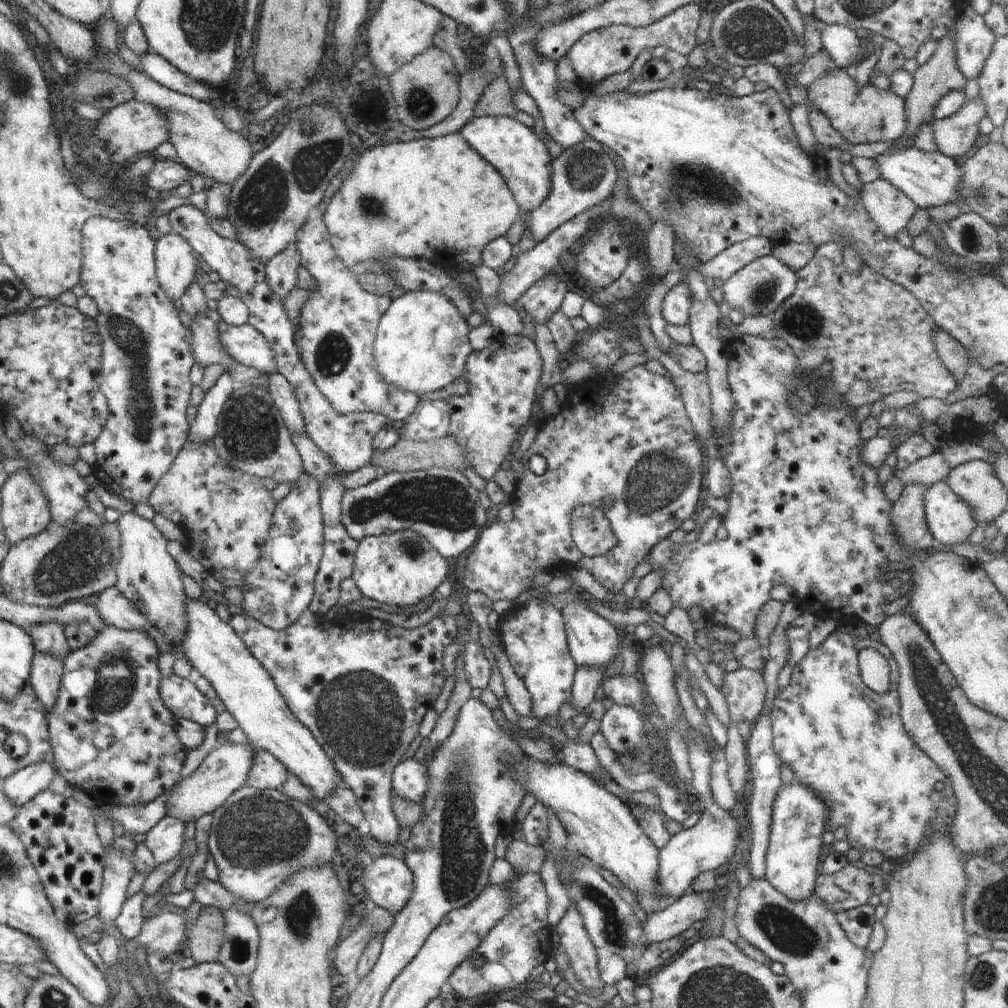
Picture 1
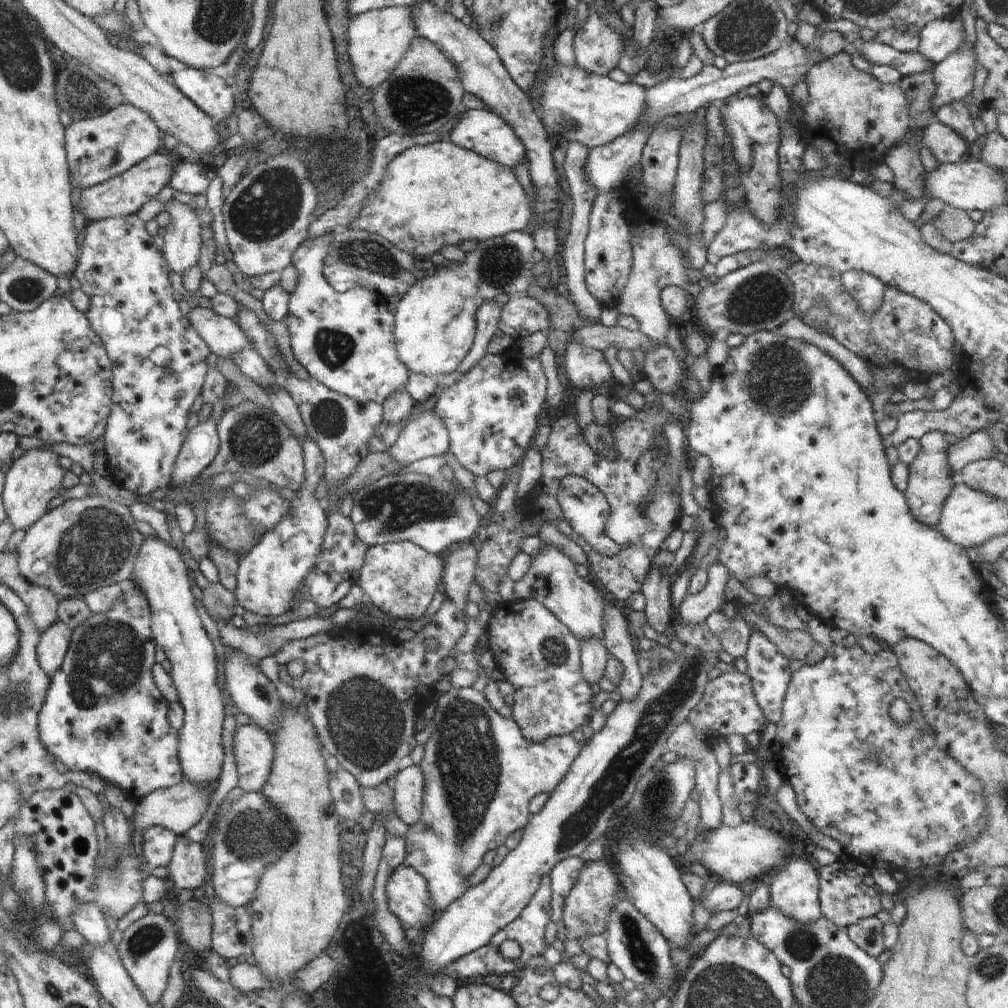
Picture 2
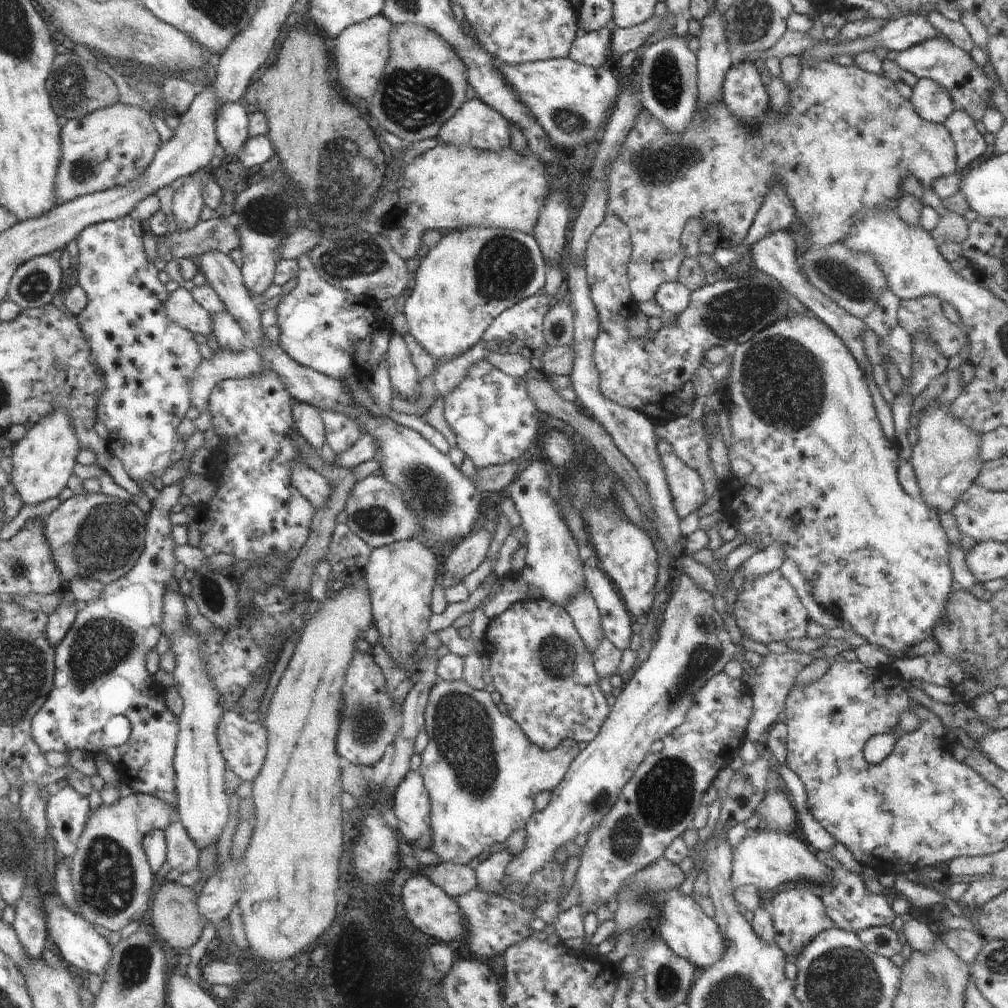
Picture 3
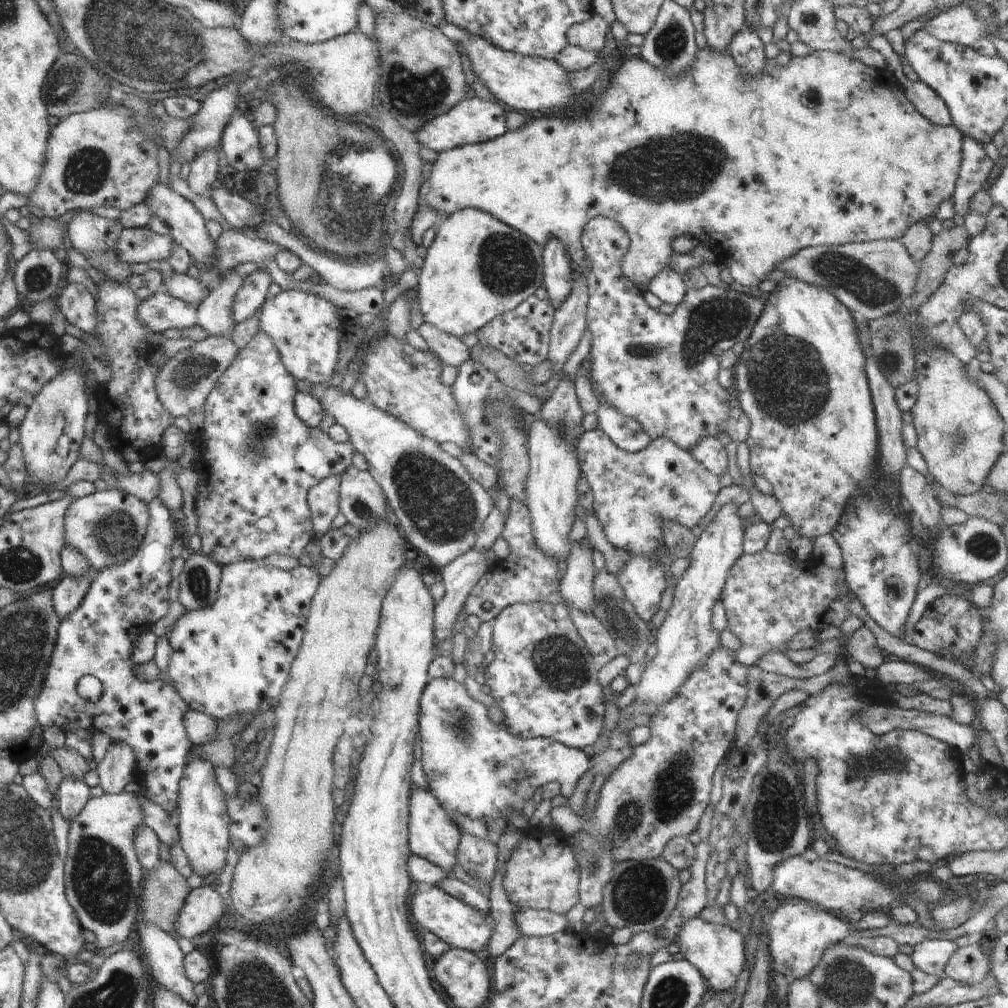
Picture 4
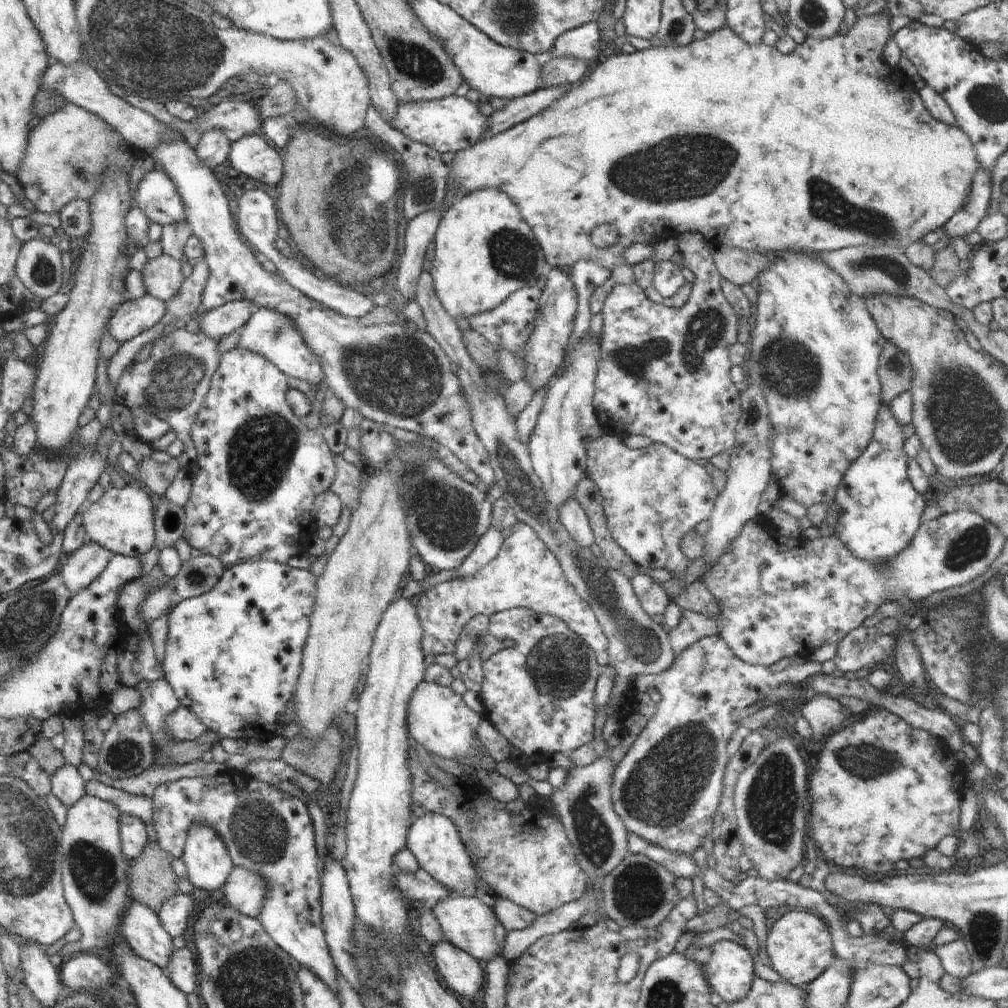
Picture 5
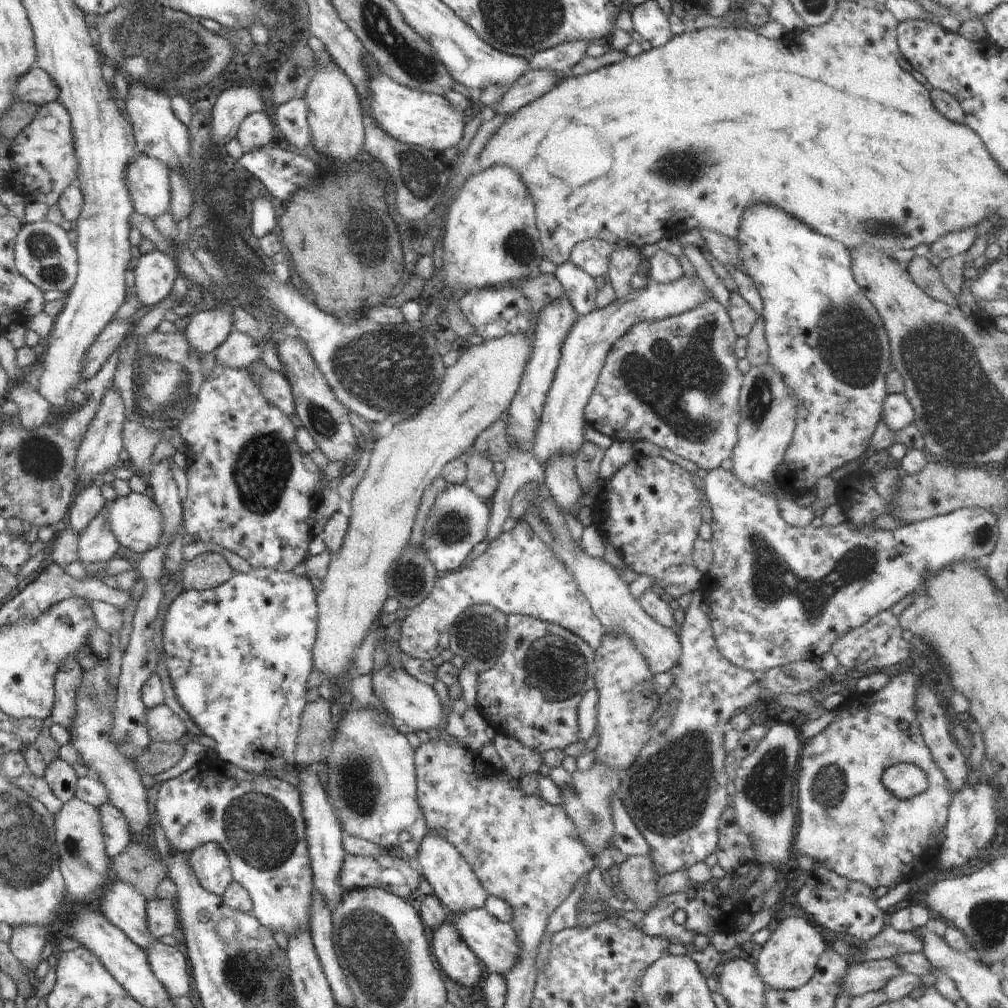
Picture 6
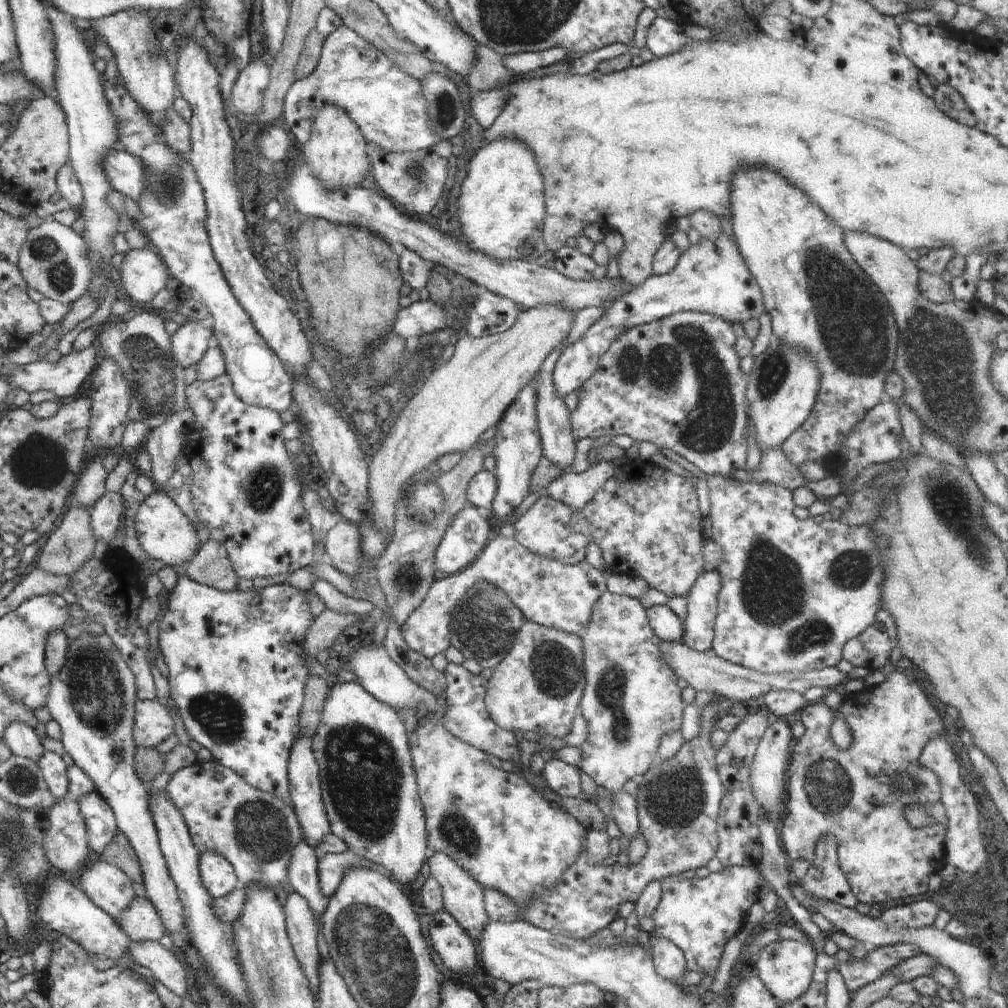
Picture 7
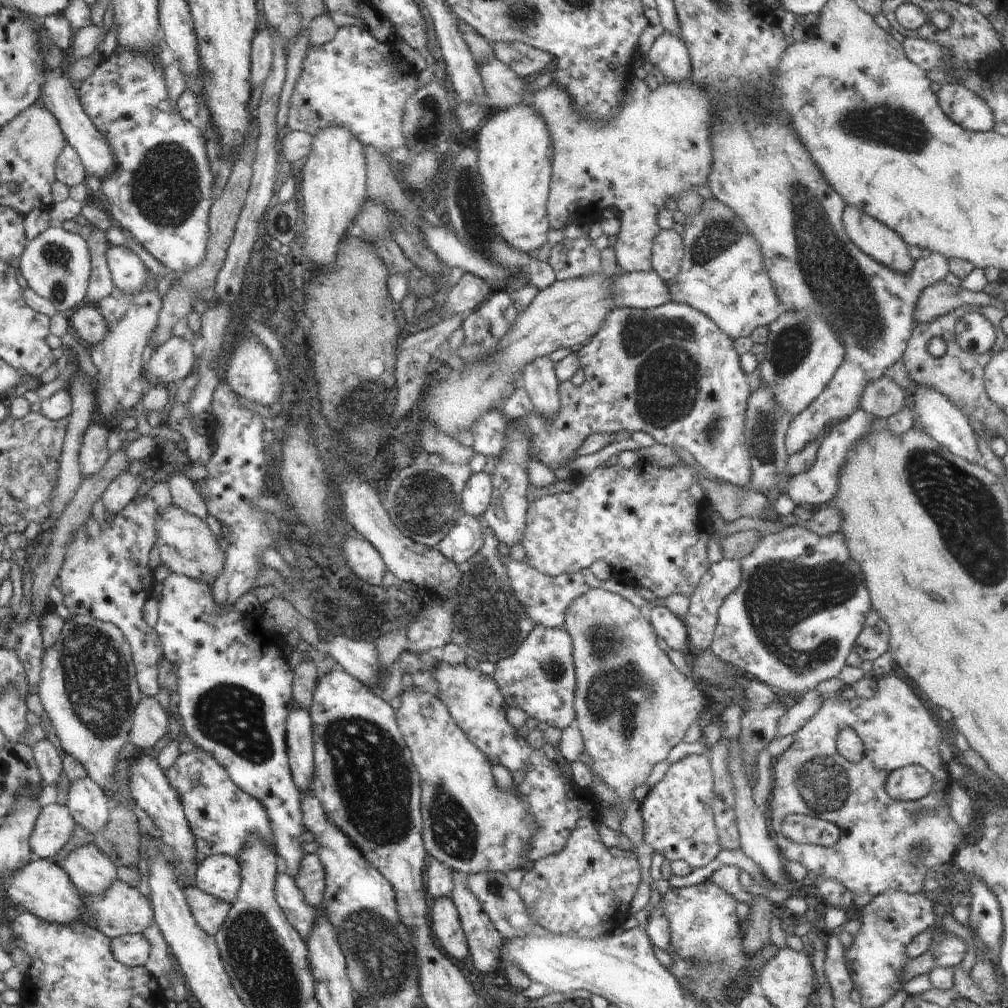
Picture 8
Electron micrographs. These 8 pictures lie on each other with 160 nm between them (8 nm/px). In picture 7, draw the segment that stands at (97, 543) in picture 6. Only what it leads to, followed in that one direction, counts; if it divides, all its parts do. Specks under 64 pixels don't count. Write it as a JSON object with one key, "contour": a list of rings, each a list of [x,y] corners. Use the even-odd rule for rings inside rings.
{"contour":[[[106,491],[89,510],[95,539],[103,540],[107,545],[110,544],[124,511],[121,493]]]}

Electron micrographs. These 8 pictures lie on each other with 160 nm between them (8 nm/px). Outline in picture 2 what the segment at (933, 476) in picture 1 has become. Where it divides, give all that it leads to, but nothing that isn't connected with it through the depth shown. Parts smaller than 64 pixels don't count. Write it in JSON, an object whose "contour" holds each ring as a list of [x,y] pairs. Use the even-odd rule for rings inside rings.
{"contour":[[[986,431],[973,432],[970,436],[949,444],[948,464],[953,478],[957,480],[966,465],[982,459],[992,459],[997,451],[992,437]]]}

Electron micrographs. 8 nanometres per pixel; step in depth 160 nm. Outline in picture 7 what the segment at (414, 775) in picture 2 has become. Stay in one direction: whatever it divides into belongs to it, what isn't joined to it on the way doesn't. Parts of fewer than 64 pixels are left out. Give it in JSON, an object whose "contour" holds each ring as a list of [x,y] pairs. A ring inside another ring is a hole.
{"contour":[[[443,852],[429,853],[431,875],[436,879],[443,892],[444,909],[446,909],[465,930],[466,934],[477,944],[481,932],[485,929],[489,916],[485,911],[483,886],[471,877],[453,858]]]}

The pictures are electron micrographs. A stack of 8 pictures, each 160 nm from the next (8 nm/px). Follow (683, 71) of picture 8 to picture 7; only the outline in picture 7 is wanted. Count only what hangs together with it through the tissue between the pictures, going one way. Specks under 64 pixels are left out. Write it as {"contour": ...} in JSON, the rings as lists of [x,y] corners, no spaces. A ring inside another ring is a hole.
{"contour":[[[670,15],[664,17],[656,17],[646,36],[647,48],[658,58],[662,58],[686,47],[692,42],[690,38],[675,22]]]}

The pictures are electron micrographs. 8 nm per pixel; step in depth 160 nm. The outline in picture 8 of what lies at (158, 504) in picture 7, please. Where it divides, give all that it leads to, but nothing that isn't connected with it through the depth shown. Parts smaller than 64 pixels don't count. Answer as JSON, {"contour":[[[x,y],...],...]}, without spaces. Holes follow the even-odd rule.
{"contour":[[[173,504],[163,511],[159,510],[155,527],[157,530],[155,545],[160,550],[161,562],[168,566],[172,573],[178,573],[208,583],[210,586],[222,574],[225,565],[224,544],[219,542],[219,538],[211,531],[211,528],[198,516]]]}

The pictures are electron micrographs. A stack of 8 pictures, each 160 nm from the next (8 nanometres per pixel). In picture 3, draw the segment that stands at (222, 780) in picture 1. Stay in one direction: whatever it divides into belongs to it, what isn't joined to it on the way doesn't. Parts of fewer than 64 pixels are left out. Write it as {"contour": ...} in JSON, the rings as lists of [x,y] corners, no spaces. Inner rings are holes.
{"contour":[[[131,793],[113,805],[102,804],[90,811],[70,866],[79,914],[85,921],[120,932],[130,922],[141,920],[151,904],[155,875],[142,846],[143,838],[151,830],[164,830],[176,821],[176,807],[142,793]]]}

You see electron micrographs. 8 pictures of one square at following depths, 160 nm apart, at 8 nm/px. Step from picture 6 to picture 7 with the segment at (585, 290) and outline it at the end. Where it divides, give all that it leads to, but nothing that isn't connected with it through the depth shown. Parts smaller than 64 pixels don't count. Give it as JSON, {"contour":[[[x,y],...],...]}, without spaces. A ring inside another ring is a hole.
{"contour":[[[562,246],[553,252],[552,265],[558,273],[575,281],[589,281],[594,279],[592,271],[596,263],[590,255],[580,252],[576,247]]]}

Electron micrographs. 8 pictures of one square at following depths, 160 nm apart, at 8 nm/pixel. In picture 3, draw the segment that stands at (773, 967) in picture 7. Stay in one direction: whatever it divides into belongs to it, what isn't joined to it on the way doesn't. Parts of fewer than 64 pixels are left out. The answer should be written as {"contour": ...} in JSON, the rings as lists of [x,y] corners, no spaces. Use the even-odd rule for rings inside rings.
{"contour":[[[792,886],[788,890],[778,892],[768,905],[775,928],[775,943],[785,954],[786,960],[795,962],[804,947],[812,942],[822,931],[836,927],[826,914],[822,899],[812,894],[808,888]]]}

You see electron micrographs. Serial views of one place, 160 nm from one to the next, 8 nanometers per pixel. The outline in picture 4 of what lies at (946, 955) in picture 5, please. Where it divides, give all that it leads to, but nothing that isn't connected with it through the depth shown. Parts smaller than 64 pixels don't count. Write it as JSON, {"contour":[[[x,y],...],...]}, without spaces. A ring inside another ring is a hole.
{"contour":[[[978,944],[958,947],[944,966],[942,975],[973,985],[980,982],[989,970],[989,959]]]}

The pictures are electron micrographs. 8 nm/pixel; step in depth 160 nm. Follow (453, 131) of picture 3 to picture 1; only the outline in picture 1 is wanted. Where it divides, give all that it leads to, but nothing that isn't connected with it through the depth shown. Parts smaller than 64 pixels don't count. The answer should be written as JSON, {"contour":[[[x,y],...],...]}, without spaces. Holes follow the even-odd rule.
{"contour":[[[473,116],[459,129],[459,133],[482,158],[498,170],[522,210],[532,212],[550,194],[552,168],[547,164],[552,158],[546,149],[546,144],[532,132],[530,127],[512,117]]]}

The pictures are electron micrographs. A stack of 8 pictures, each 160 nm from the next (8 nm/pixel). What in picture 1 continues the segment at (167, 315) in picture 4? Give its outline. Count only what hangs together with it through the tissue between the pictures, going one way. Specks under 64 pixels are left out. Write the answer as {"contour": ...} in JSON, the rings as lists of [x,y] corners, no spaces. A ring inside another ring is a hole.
{"contour":[[[222,319],[215,323],[221,346],[235,362],[240,362],[244,366],[253,366],[262,374],[277,372],[272,349],[269,348],[264,335],[253,326],[248,323],[230,326]]]}

